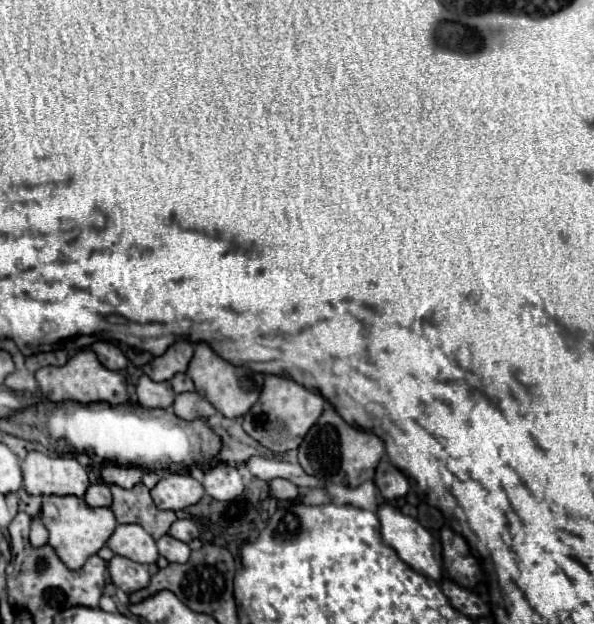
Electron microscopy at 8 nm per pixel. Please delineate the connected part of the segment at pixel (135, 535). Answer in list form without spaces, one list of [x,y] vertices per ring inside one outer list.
[[[119,524],[111,538],[107,540],[107,546],[115,554],[125,556],[139,564],[151,564],[157,562],[159,558],[155,540],[143,530],[143,526],[135,524]]]

